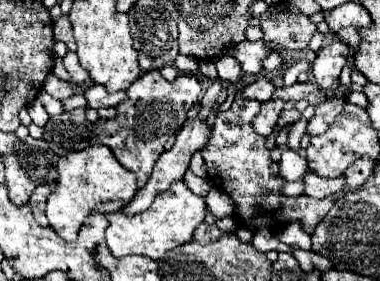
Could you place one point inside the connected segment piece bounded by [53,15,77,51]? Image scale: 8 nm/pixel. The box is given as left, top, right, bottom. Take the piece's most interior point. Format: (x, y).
(62, 27)

